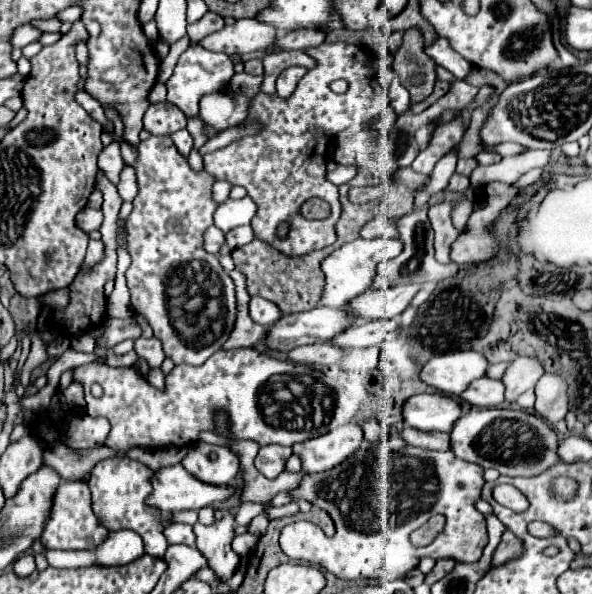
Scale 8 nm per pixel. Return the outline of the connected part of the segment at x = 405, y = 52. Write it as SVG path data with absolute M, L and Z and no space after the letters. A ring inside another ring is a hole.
M406 30L400 50L394 54L402 64L402 84L410 92L410 102L422 102L432 94L436 82L436 62L424 54L424 40L418 30Z

